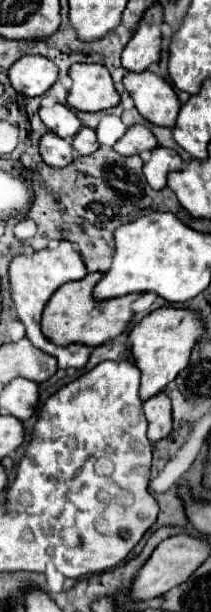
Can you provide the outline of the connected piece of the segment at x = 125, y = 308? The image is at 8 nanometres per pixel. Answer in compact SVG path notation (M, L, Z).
M102 271L88 273L84 279L64 283L48 301L44 315L42 315L42 331L44 335L54 341L56 345L70 345L70 343L84 343L88 347L98 347L114 337L118 337L128 323L132 321L132 303L142 295L142 293L132 293L128 297L114 297L108 301L96 301L92 297L92 289L96 283L104 277Z

